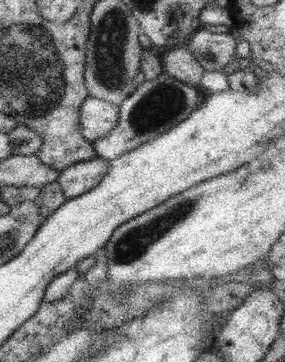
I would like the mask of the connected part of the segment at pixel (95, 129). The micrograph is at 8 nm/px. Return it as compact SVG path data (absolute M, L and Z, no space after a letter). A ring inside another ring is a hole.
M91 96L85 98L79 118L81 134L92 143L97 138L107 136L117 126L119 108L120 106L115 106L100 98Z

